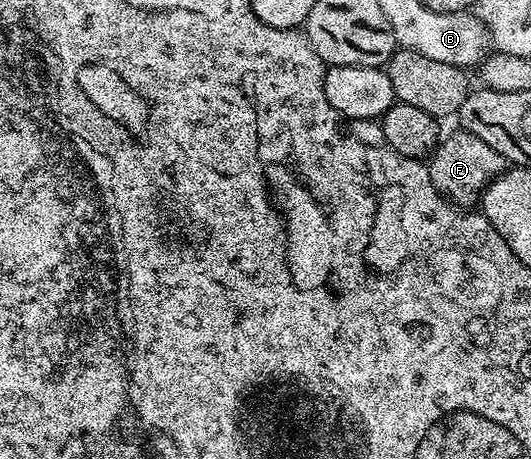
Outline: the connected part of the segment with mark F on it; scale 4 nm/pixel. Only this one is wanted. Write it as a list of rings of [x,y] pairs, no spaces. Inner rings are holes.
[[[457,129],[456,132],[450,136],[445,135],[439,144],[437,144],[435,151],[428,160],[428,173],[430,174],[431,184],[435,186],[442,195],[447,197],[457,207],[470,208],[473,207],[487,188],[489,181],[498,177],[506,168],[506,161],[492,146],[487,145],[478,138],[477,135],[470,134],[464,129]]]

